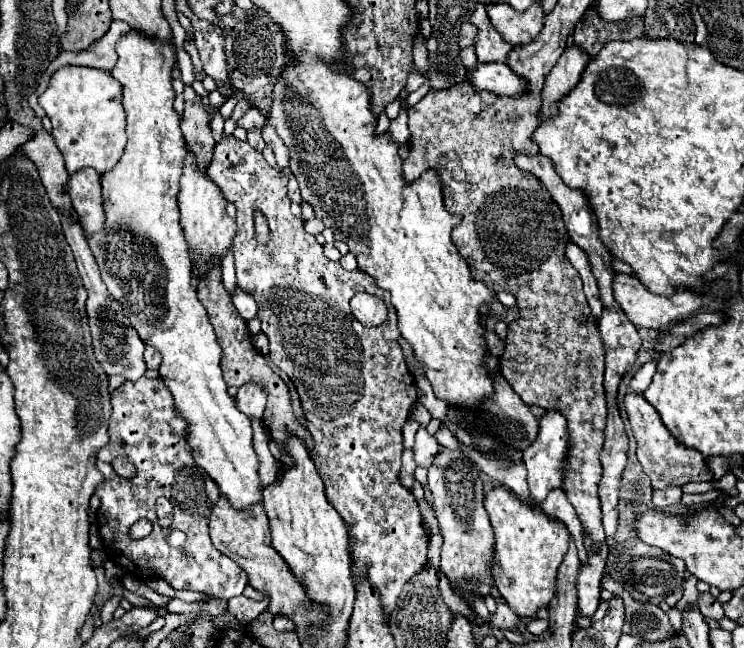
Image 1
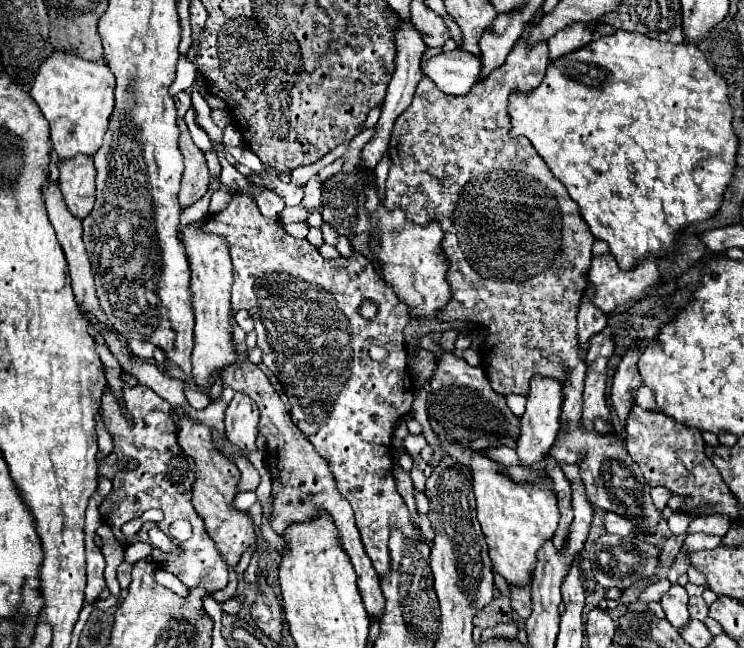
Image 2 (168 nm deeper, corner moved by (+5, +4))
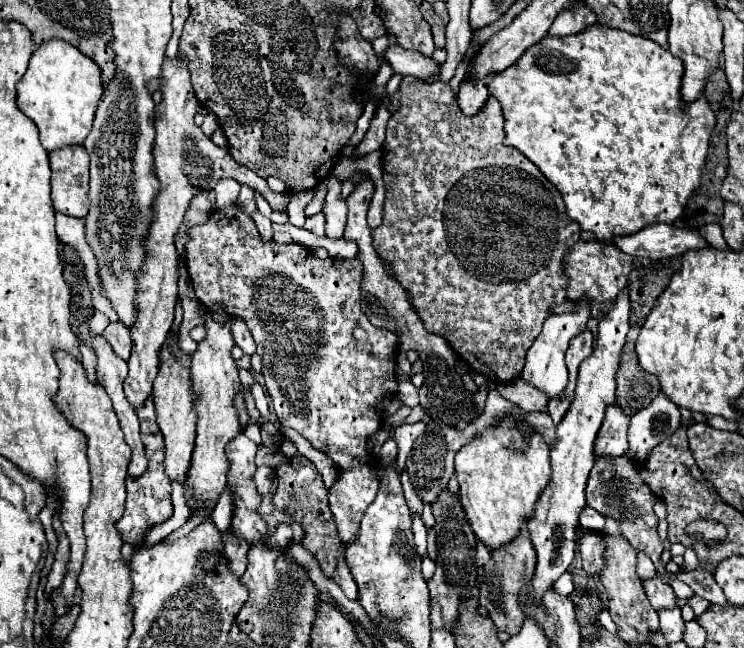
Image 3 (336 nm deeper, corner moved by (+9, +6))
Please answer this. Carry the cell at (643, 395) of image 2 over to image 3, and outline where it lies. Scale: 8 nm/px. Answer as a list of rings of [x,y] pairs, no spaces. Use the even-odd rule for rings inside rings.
[[[659,392],[649,406],[633,414],[629,432],[629,450],[625,452],[625,456],[631,462],[643,460],[643,456],[651,452],[653,444],[659,444],[661,440],[671,436],[671,432],[675,432],[679,424],[681,424],[679,408],[671,404],[671,400],[667,400],[663,392]]]

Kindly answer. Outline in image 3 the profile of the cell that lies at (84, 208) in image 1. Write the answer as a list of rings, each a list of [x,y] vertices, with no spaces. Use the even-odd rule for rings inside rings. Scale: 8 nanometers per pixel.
[[[83,146],[61,148],[49,154],[51,162],[51,198],[57,212],[85,218],[89,210],[89,156]]]

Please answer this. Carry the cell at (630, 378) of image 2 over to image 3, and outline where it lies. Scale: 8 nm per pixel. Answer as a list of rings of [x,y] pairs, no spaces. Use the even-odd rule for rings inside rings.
[[[619,402],[609,404],[605,410],[603,426],[595,440],[595,456],[601,456],[601,454],[621,456],[623,452],[627,452],[629,422],[631,422],[631,416],[619,406]]]

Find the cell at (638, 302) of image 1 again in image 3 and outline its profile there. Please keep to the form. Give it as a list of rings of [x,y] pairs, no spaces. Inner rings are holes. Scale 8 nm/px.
[[[599,240],[579,242],[575,244],[575,250],[567,254],[565,272],[571,278],[569,288],[567,288],[567,298],[569,300],[587,298],[595,302],[615,300],[617,294],[625,288],[631,270],[633,270],[633,256],[619,250],[615,244],[603,244]]]

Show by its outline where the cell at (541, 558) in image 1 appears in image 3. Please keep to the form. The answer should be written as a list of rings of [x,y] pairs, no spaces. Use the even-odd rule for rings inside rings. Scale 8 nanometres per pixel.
[[[507,418],[499,426],[487,428],[475,442],[465,444],[455,456],[455,470],[461,504],[475,536],[489,550],[497,550],[513,542],[521,526],[533,518],[535,504],[551,480],[549,446],[539,434],[525,440],[513,420]]]

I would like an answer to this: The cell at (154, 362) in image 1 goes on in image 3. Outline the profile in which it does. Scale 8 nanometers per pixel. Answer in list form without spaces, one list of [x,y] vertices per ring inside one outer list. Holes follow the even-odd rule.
[[[111,322],[105,328],[103,336],[107,338],[107,342],[113,346],[113,350],[123,360],[129,360],[129,356],[131,356],[131,336],[129,336],[129,330],[121,322]]]

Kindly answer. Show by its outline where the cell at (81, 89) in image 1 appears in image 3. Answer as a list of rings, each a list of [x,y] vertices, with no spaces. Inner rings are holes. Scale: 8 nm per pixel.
[[[61,40],[43,42],[33,52],[29,60],[29,68],[17,84],[17,104],[23,110],[23,114],[27,114],[37,124],[41,144],[47,152],[53,152],[65,146],[81,146],[85,142],[85,138],[91,132],[93,118],[101,102],[101,96],[103,96],[103,80],[101,80],[99,66],[91,58],[81,54],[75,46],[71,46],[69,42],[61,42]]]

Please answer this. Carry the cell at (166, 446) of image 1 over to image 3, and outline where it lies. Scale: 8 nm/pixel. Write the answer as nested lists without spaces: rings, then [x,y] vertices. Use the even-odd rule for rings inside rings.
[[[147,398],[147,402],[143,402],[143,406],[137,410],[137,416],[141,420],[141,440],[145,444],[145,454],[149,460],[149,466],[145,470],[143,476],[133,478],[127,476],[127,502],[125,502],[125,514],[121,516],[121,520],[117,520],[117,530],[123,538],[123,542],[133,542],[139,544],[147,532],[147,528],[151,528],[155,522],[165,522],[171,518],[173,514],[173,504],[171,504],[171,482],[167,480],[165,472],[163,472],[163,456],[165,456],[165,440],[163,434],[155,422],[155,404],[153,398]]]

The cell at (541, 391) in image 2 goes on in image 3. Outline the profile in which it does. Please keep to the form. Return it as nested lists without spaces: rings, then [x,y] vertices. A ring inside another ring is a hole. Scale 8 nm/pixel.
[[[589,300],[579,302],[579,312],[549,316],[549,320],[543,324],[541,334],[535,338],[533,346],[527,350],[527,360],[525,360],[525,368],[523,368],[521,378],[525,382],[529,382],[531,386],[535,386],[537,390],[545,392],[549,400],[561,396],[565,386],[567,386],[569,372],[567,372],[567,364],[565,364],[565,350],[569,346],[569,340],[577,332],[581,332],[583,326],[587,326],[587,318],[589,318]]]

